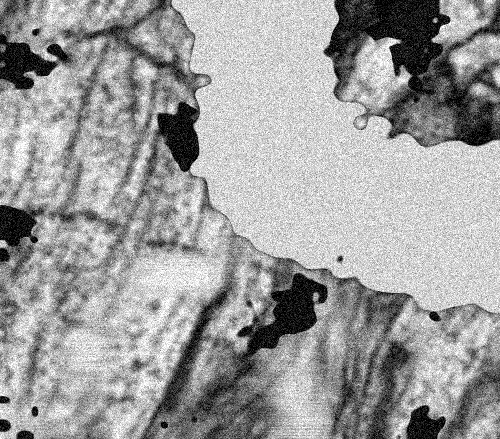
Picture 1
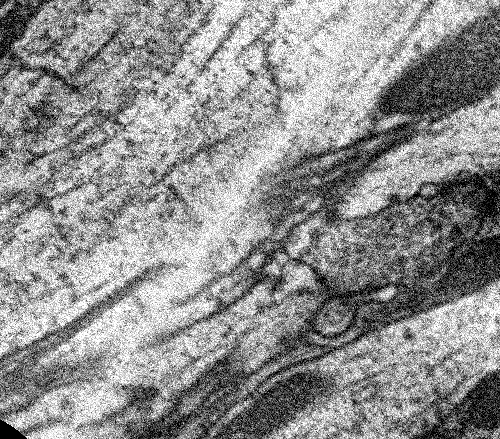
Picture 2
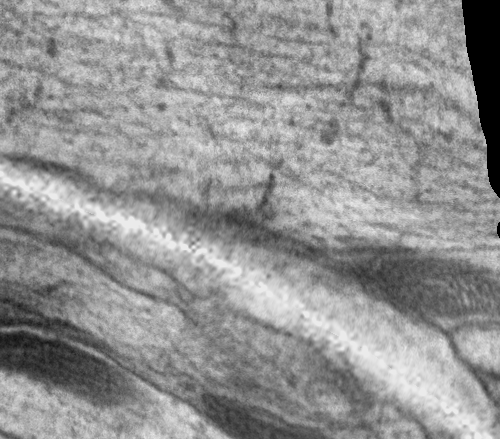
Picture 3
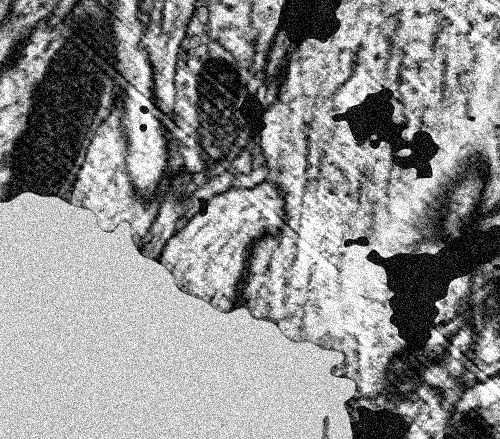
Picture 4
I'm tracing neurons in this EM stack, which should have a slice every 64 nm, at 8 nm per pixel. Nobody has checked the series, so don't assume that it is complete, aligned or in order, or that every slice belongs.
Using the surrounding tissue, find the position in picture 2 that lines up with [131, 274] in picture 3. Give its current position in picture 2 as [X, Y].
[237, 281]

